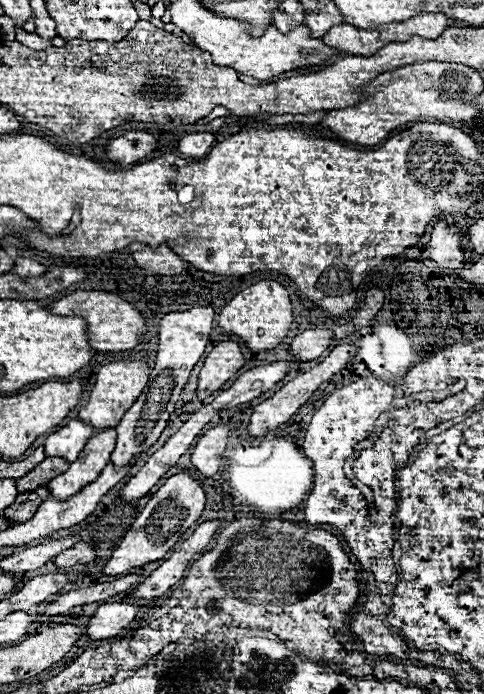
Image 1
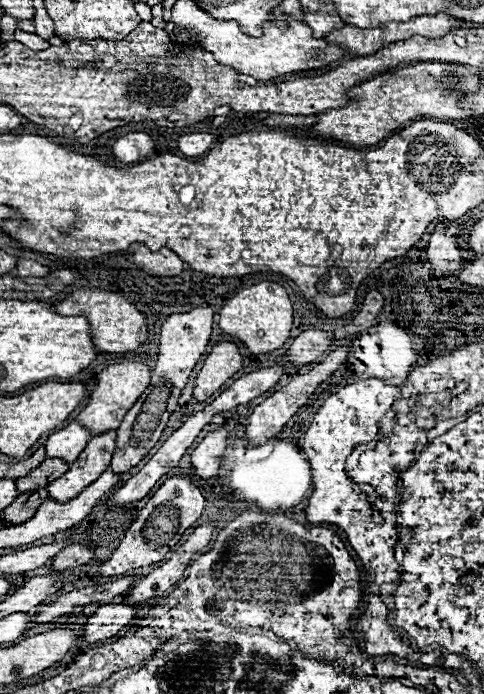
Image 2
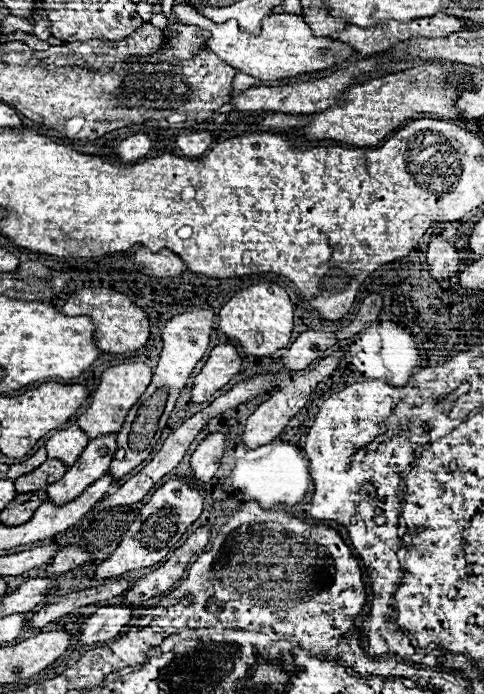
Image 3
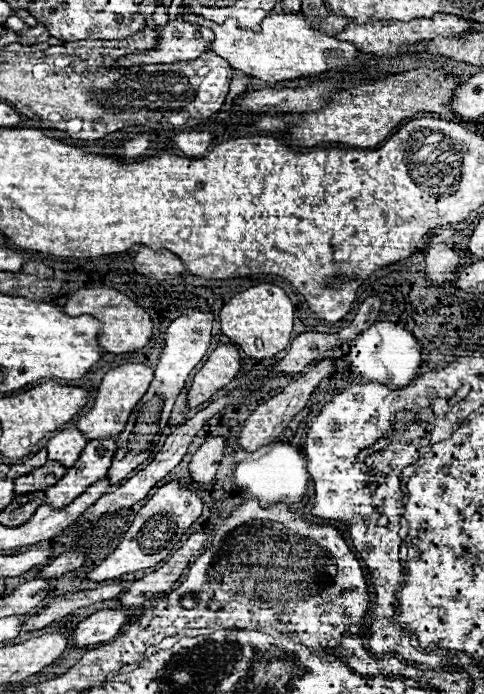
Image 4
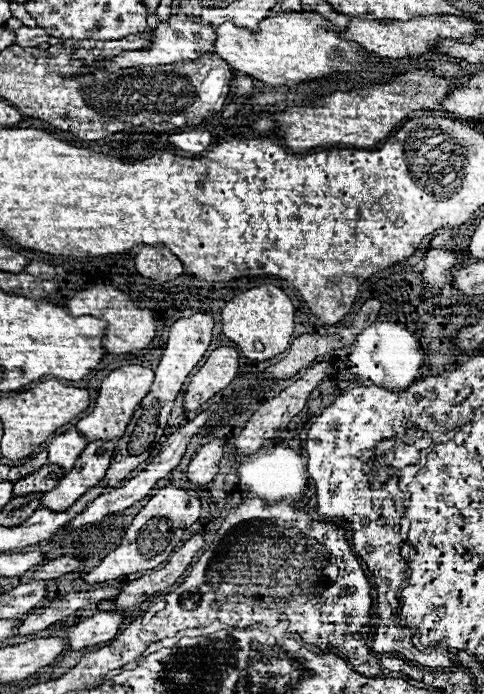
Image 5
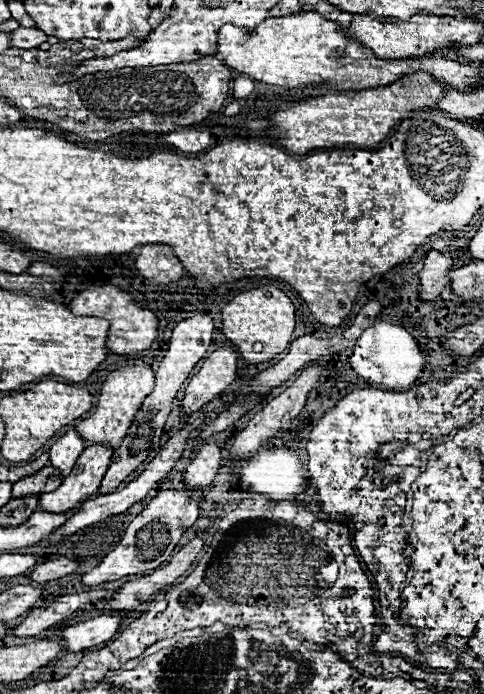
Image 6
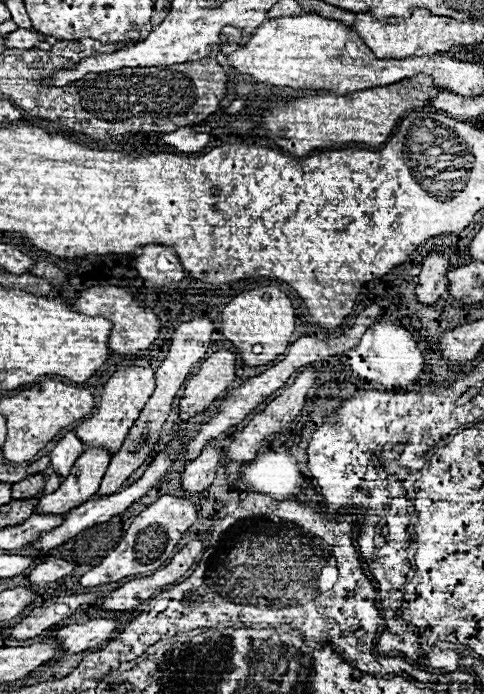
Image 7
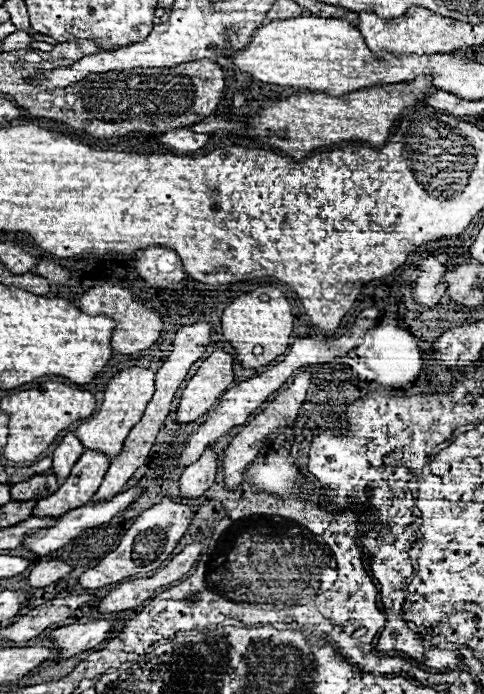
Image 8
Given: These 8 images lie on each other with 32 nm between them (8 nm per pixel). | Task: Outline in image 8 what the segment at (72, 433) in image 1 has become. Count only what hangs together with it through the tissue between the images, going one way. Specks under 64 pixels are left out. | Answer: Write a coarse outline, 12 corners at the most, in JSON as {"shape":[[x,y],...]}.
{"shape":[[72,432],[52,452],[60,482],[86,448]]}

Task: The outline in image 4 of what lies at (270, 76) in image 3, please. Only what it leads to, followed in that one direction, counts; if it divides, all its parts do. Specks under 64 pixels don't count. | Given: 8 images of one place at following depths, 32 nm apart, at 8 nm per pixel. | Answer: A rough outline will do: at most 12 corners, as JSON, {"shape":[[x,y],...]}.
{"shape":[[274,14],[258,34],[214,24],[210,50],[234,70],[276,84],[364,60],[318,34],[304,14]]}

